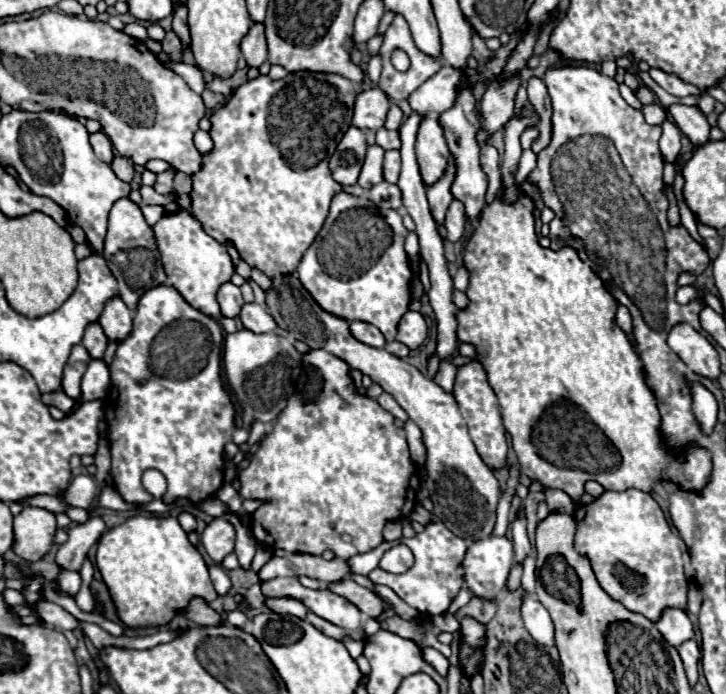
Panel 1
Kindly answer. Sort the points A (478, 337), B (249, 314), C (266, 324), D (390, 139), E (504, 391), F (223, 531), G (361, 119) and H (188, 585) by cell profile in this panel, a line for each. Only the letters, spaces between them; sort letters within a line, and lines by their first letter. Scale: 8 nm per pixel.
A E
B C
D
F
G
H

